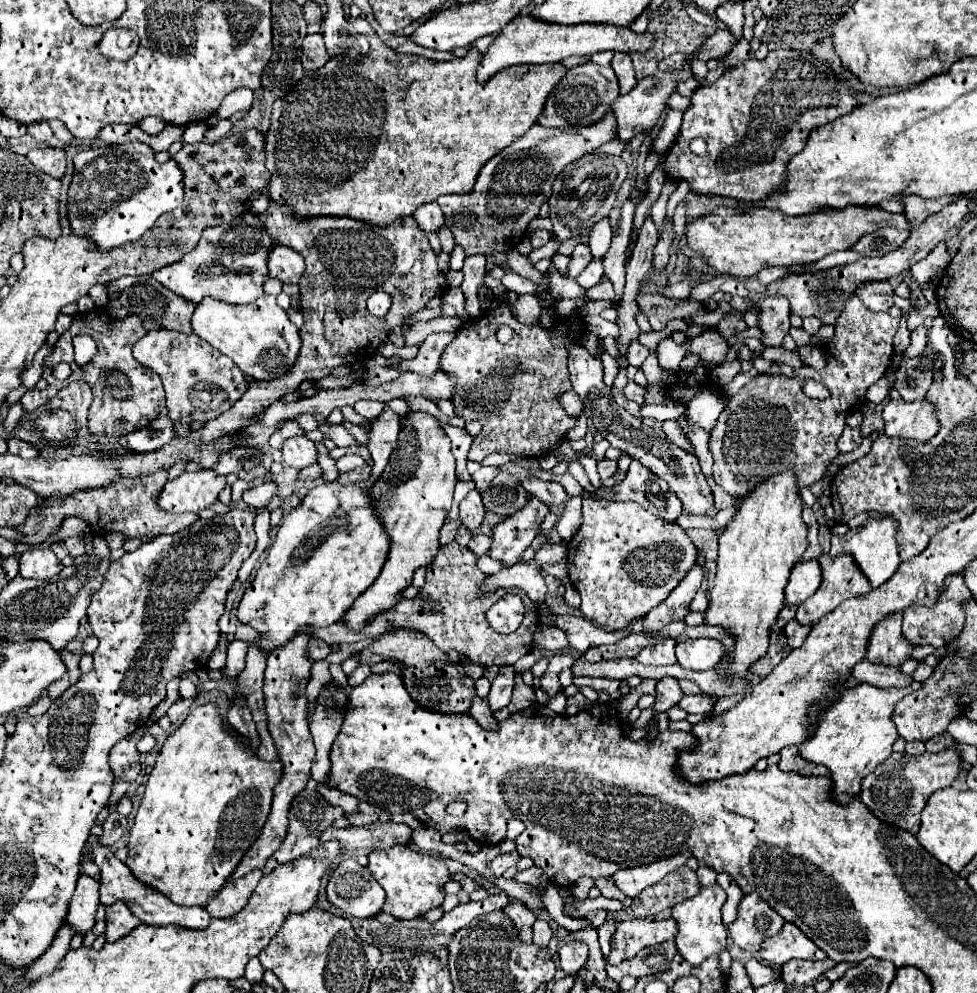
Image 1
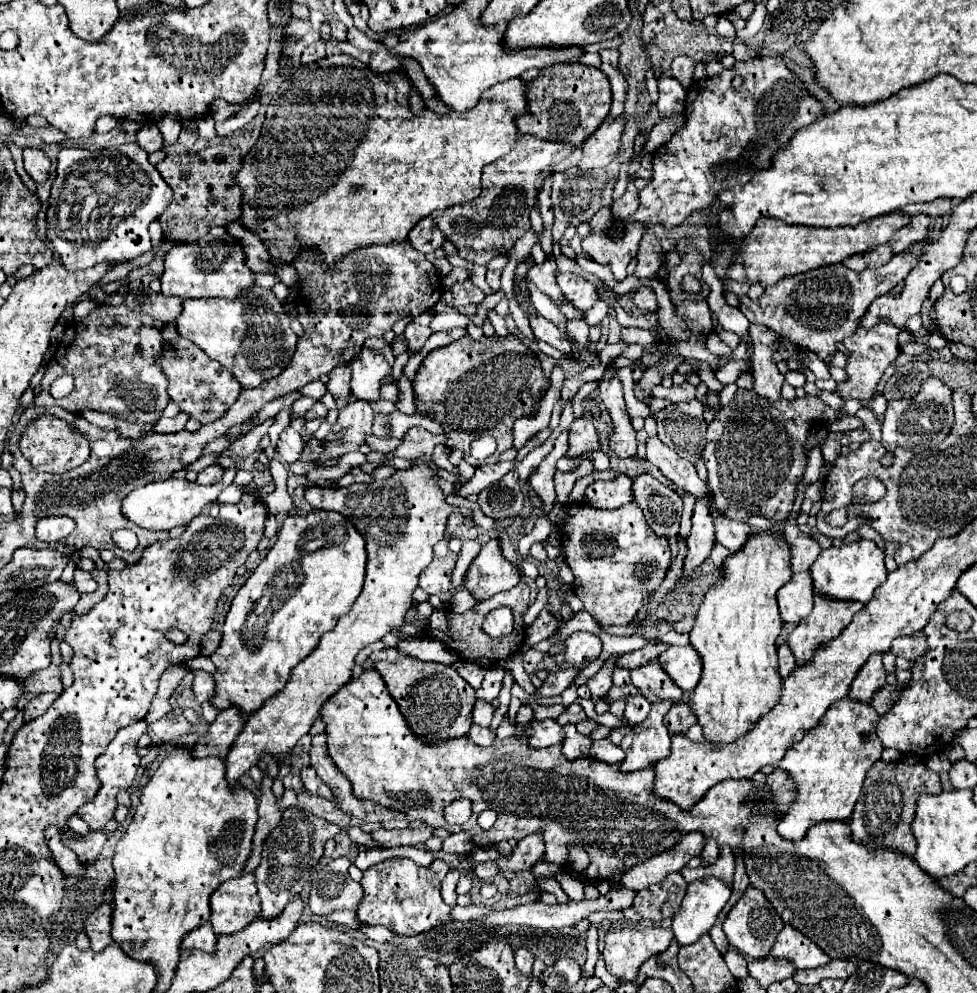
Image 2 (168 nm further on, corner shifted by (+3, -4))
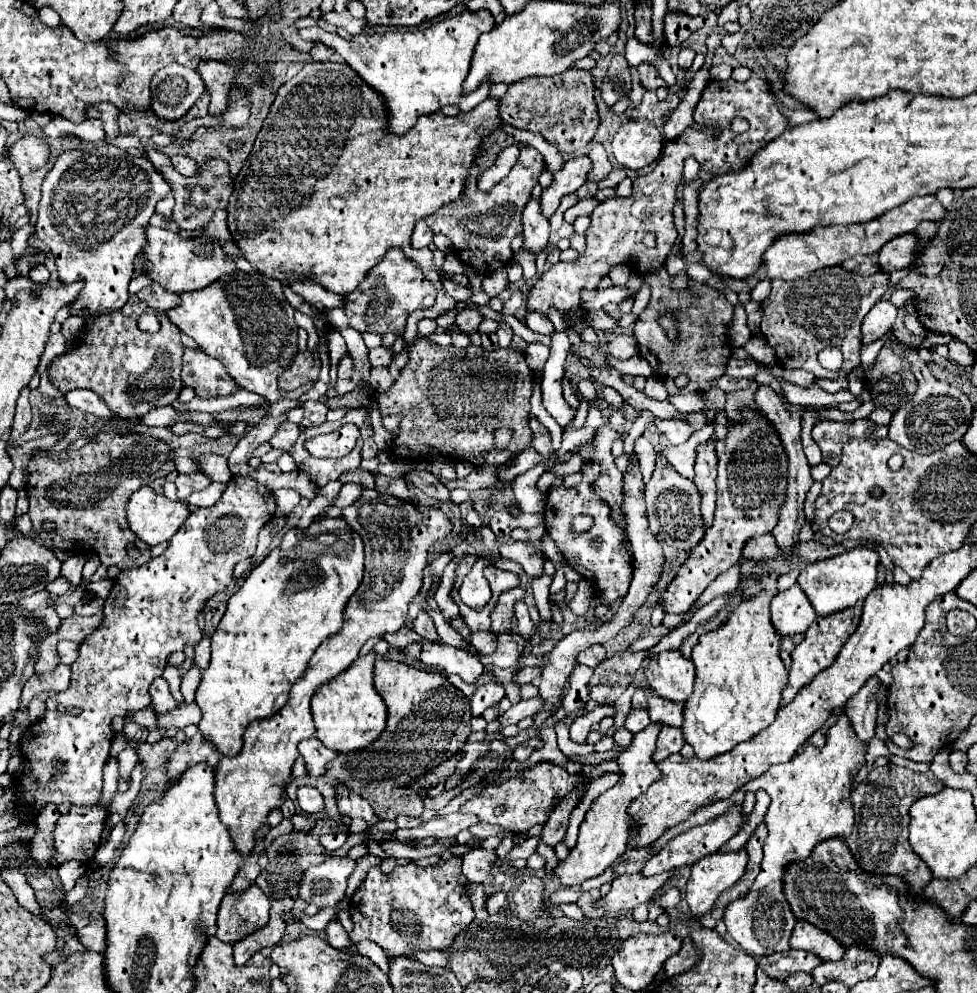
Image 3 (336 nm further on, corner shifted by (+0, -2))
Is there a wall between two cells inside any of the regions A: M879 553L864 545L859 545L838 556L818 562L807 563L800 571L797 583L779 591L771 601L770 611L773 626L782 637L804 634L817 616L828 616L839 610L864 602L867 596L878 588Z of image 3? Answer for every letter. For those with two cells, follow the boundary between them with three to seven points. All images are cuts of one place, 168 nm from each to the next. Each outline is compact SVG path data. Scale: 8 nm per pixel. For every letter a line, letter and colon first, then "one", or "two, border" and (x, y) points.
A: two, border (797, 582), (808, 599), (818, 615)

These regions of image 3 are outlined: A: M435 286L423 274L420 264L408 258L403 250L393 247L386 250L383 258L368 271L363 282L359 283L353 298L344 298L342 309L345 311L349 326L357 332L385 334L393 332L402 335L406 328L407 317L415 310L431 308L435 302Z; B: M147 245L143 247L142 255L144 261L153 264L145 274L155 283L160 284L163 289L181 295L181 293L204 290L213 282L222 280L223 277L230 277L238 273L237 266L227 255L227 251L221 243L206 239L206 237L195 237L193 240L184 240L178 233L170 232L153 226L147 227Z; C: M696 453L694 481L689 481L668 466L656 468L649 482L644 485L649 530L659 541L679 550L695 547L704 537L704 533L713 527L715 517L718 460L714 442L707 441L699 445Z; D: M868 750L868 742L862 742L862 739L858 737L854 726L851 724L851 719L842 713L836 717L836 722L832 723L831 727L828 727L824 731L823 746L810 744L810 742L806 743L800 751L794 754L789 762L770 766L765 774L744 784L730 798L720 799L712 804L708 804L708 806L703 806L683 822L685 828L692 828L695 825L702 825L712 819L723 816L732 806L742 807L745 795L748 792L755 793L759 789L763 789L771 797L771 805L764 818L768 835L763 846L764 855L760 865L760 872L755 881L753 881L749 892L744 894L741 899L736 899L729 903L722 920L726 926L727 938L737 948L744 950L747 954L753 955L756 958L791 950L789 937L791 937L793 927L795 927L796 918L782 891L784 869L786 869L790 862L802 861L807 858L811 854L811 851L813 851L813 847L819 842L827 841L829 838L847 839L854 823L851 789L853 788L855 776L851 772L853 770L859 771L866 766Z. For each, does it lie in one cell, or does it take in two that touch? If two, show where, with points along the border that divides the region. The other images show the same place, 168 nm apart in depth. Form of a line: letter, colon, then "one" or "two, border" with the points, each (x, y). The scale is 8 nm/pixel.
A: one
B: one
C: two, border (694, 481), (693, 483), (699, 495), (699, 516), (704, 532)
D: one

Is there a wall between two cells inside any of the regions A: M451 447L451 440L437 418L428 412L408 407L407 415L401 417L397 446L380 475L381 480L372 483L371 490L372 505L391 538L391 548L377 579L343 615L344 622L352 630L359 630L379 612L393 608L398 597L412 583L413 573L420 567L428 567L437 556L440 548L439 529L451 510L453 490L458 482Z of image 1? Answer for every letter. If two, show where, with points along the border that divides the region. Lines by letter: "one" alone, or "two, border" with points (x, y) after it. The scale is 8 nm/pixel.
A: one

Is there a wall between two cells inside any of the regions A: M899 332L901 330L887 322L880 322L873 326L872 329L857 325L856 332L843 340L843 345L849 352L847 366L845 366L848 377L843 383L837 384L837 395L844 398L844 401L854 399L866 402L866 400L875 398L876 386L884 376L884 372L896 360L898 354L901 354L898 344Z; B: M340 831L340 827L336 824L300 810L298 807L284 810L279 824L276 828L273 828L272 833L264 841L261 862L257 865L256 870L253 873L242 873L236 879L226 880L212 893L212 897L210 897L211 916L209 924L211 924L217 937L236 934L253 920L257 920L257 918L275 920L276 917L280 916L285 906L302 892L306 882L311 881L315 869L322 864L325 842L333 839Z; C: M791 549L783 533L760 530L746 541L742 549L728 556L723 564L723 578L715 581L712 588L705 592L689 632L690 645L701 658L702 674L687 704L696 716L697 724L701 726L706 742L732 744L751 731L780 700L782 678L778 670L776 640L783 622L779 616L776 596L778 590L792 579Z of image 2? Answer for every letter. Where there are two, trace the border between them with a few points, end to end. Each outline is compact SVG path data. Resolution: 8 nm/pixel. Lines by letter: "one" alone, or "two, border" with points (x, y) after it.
A: one
B: two, border (253, 873), (256, 893), (260, 900), (259, 917)
C: one

